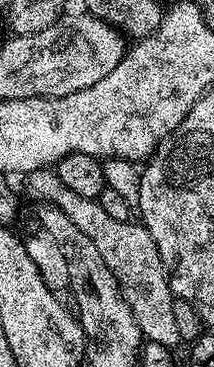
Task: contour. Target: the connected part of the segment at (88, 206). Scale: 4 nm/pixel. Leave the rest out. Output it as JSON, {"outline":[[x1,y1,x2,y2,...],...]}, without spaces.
{"outline":[[53,168,27,173,24,181,26,193,32,200,53,205,54,208,64,211,64,215,68,215,68,219,72,219,72,223,76,223,76,227,80,227,80,231,84,231,84,235,88,235,92,243,96,243,96,251,100,251,100,259,108,263,108,271,112,271,143,338,152,343,177,346,180,335,176,332,176,322,172,315,174,292,170,290,170,278,166,275,160,251,152,235,148,235,145,225,112,219,104,212,104,207,98,205,97,200,84,199,84,195,68,191,68,187,60,183]]}

